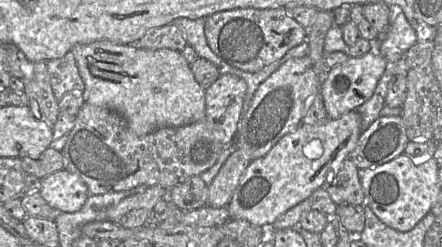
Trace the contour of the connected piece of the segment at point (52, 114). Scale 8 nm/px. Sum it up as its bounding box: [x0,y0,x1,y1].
[22,62,60,126]

